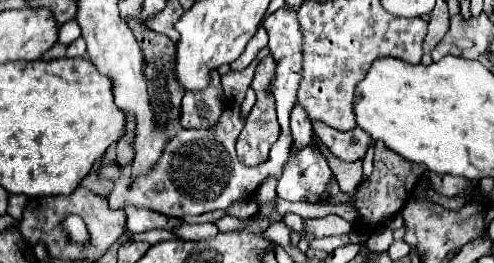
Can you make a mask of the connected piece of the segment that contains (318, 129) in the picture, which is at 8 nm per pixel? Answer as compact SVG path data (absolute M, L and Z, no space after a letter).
M313 124L313 132L331 150L331 154L343 162L361 160L371 144L371 136L361 128L339 132L335 128L329 128L327 124Z

